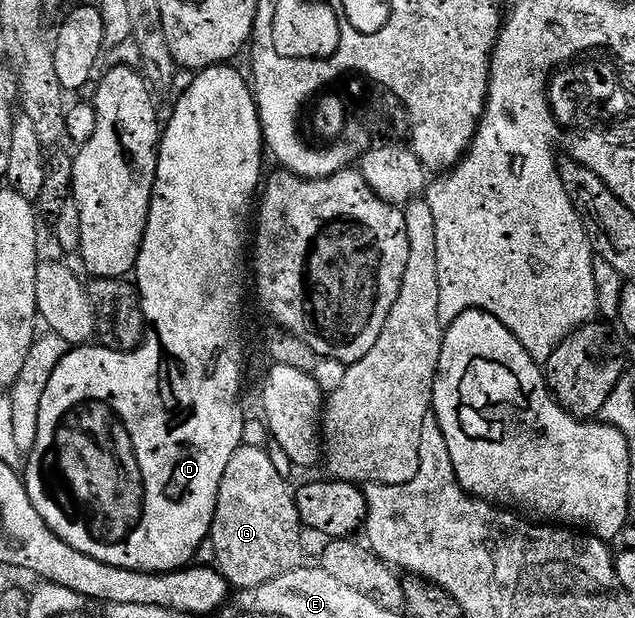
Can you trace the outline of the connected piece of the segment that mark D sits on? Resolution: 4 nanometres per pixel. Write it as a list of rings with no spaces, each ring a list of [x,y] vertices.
[[[221,64],[221,65],[218,65],[218,66],[207,66],[207,67],[206,67],[206,69],[204,69],[204,70],[202,70],[202,71],[199,71],[199,73],[197,73],[197,74],[196,74],[196,75],[195,75],[195,77],[193,77],[193,78],[196,78],[196,79],[194,79],[194,80],[193,80],[193,82],[192,82],[192,83],[190,83],[190,84],[189,84],[189,86],[188,86],[188,87],[186,87],[186,88],[185,88],[185,90],[184,90],[184,95],[182,95],[182,96],[181,96],[181,98],[180,98],[180,99],[178,99],[178,100],[177,100],[177,102],[176,102],[176,107],[174,107],[174,108],[173,108],[173,110],[172,110],[172,115],[170,115],[170,116],[169,116],[169,118],[168,118],[168,122],[167,122],[167,118],[166,118],[166,125],[165,125],[165,126],[164,126],[164,127],[163,127],[163,130],[162,130],[162,137],[161,137],[161,140],[160,140],[160,145],[159,145],[159,147],[158,147],[158,157],[157,157],[157,159],[156,159],[156,183],[155,183],[155,184],[154,184],[154,188],[153,188],[153,189],[152,189],[152,203],[151,203],[151,204],[150,204],[150,212],[149,212],[149,213],[148,213],[148,223],[147,223],[147,224],[146,224],[146,228],[145,228],[145,229],[144,229],[144,239],[143,239],[143,240],[142,240],[142,244],[141,244],[141,245],[140,245],[140,255],[139,255],[139,256],[138,256],[138,260],[137,260],[137,261],[136,261],[136,268],[135,268],[135,271],[134,271],[134,285],[135,285],[135,287],[136,287],[136,289],[137,289],[137,290],[138,290],[138,289],[139,289],[139,288],[141,288],[141,286],[144,286],[144,290],[152,290],[152,306],[160,306],[160,307],[162,307],[162,346],[156,346],[156,342],[149,342],[149,341],[143,341],[143,342],[141,342],[141,343],[140,343],[140,345],[139,345],[139,346],[137,346],[137,347],[136,347],[136,349],[134,349],[134,350],[129,350],[129,351],[128,351],[128,353],[126,353],[126,354],[119,354],[119,353],[118,353],[118,352],[117,352],[117,350],[106,350],[106,349],[103,349],[103,348],[95,348],[95,349],[96,349],[96,350],[88,350],[88,349],[90,349],[90,348],[72,348],[72,349],[69,349],[69,352],[68,352],[68,354],[67,354],[67,355],[66,355],[66,356],[62,356],[62,360],[61,360],[61,361],[60,361],[60,363],[59,363],[59,364],[58,364],[58,368],[54,368],[54,376],[50,376],[50,384],[46,384],[46,392],[45,392],[45,394],[43,394],[43,396],[42,396],[42,408],[38,408],[38,436],[37,436],[37,437],[36,437],[36,439],[35,439],[35,440],[34,440],[34,448],[33,448],[33,449],[32,449],[32,453],[31,453],[31,454],[29,454],[29,455],[27,455],[27,458],[26,458],[26,465],[25,465],[25,466],[24,466],[24,467],[23,467],[23,470],[22,470],[22,479],[23,479],[23,482],[24,482],[24,486],[25,486],[25,488],[26,488],[26,489],[27,489],[27,490],[28,490],[28,494],[29,494],[29,498],[30,498],[30,500],[31,500],[31,501],[32,501],[32,502],[33,502],[33,506],[34,506],[34,508],[35,508],[35,509],[36,509],[36,510],[37,510],[37,512],[38,512],[38,515],[39,515],[39,516],[40,516],[40,517],[41,517],[41,518],[42,518],[42,520],[44,520],[44,521],[45,521],[45,524],[46,524],[46,525],[47,525],[47,526],[48,526],[48,527],[49,527],[49,529],[51,529],[51,530],[52,530],[52,531],[53,531],[53,533],[55,533],[55,534],[56,534],[56,535],[57,535],[57,537],[59,537],[59,538],[60,538],[60,539],[61,539],[61,541],[63,541],[63,542],[64,542],[64,543],[65,543],[65,544],[67,544],[67,546],[69,546],[69,547],[70,547],[70,548],[74,548],[74,549],[75,549],[75,550],[77,550],[77,551],[78,551],[78,552],[82,552],[82,553],[83,553],[83,554],[85,554],[85,555],[86,555],[86,556],[90,556],[90,557],[91,557],[91,558],[93,558],[93,559],[94,559],[94,560],[98,560],[98,561],[99,561],[99,562],[101,562],[101,563],[102,563],[102,564],[106,564],[106,565],[107,565],[107,566],[117,566],[117,567],[118,567],[118,568],[126,568],[126,569],[127,569],[127,570],[143,570],[143,571],[145,571],[145,572],[171,572],[171,571],[173,571],[173,570],[178,570],[178,569],[181,569],[181,568],[184,568],[184,567],[187,567],[187,566],[188,566],[188,565],[189,565],[189,563],[191,563],[191,562],[192,562],[192,561],[193,561],[193,559],[195,559],[195,556],[196,556],[196,551],[197,551],[197,550],[199,550],[199,548],[200,548],[200,545],[201,545],[201,544],[202,544],[202,540],[206,540],[206,539],[207,539],[207,538],[208,538],[208,537],[210,537],[210,535],[211,535],[211,533],[212,533],[212,521],[213,521],[213,520],[214,520],[214,512],[215,512],[215,511],[216,511],[216,501],[217,501],[217,500],[218,500],[218,488],[219,488],[219,487],[220,487],[220,485],[221,485],[221,484],[222,484],[222,476],[223,476],[223,475],[224,475],[224,473],[225,473],[225,472],[226,472],[226,467],[227,467],[227,465],[228,465],[228,464],[230,464],[230,458],[231,458],[231,456],[234,456],[234,452],[236,452],[236,451],[237,451],[237,450],[238,450],[238,448],[239,448],[239,447],[240,447],[240,446],[242,446],[242,445],[243,445],[243,444],[244,444],[244,441],[245,441],[245,438],[244,438],[244,410],[243,410],[243,408],[242,408],[242,366],[243,366],[243,364],[244,364],[244,340],[243,340],[243,338],[242,338],[242,308],[243,308],[243,306],[244,306],[244,282],[243,282],[243,280],[244,280],[244,264],[243,264],[243,262],[244,262],[244,252],[243,252],[243,250],[244,250],[244,234],[245,234],[245,232],[246,232],[246,228],[247,228],[247,226],[248,226],[248,214],[249,214],[249,212],[250,212],[250,206],[251,206],[251,204],[252,204],[252,207],[253,207],[253,204],[254,204],[254,199],[255,199],[255,198],[256,198],[256,197],[257,197],[257,194],[258,194],[258,191],[259,191],[259,190],[260,190],[260,189],[261,189],[261,186],[262,186],[262,174],[261,174],[261,178],[260,178],[260,165],[262,165],[262,164],[263,164],[263,162],[264,162],[264,158],[265,158],[265,159],[266,159],[266,147],[265,147],[265,145],[264,145],[264,137],[263,137],[263,136],[262,136],[262,132],[261,132],[261,131],[260,131],[260,117],[259,117],[259,116],[258,116],[258,112],[257,112],[257,111],[256,111],[256,99],[255,99],[255,97],[254,97],[254,91],[253,91],[253,89],[252,89],[252,87],[251,87],[251,85],[249,85],[249,83],[248,83],[248,82],[247,82],[247,81],[246,81],[246,78],[245,78],[245,75],[244,75],[244,78],[243,78],[243,76],[242,76],[242,75],[240,75],[240,74],[239,74],[239,72],[238,72],[238,71],[236,71],[236,70],[235,70],[235,68],[234,68],[234,67],[235,67],[235,65],[232,65],[232,64]]]

